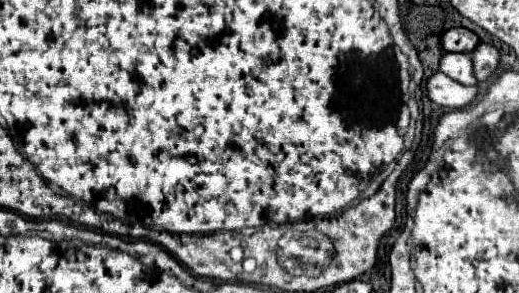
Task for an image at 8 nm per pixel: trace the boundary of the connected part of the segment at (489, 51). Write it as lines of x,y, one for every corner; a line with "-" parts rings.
479,43
477,49
471,53
471,59
475,63
475,77
483,83
487,81
491,75
495,75
497,67
499,67
499,59
501,53
487,43

